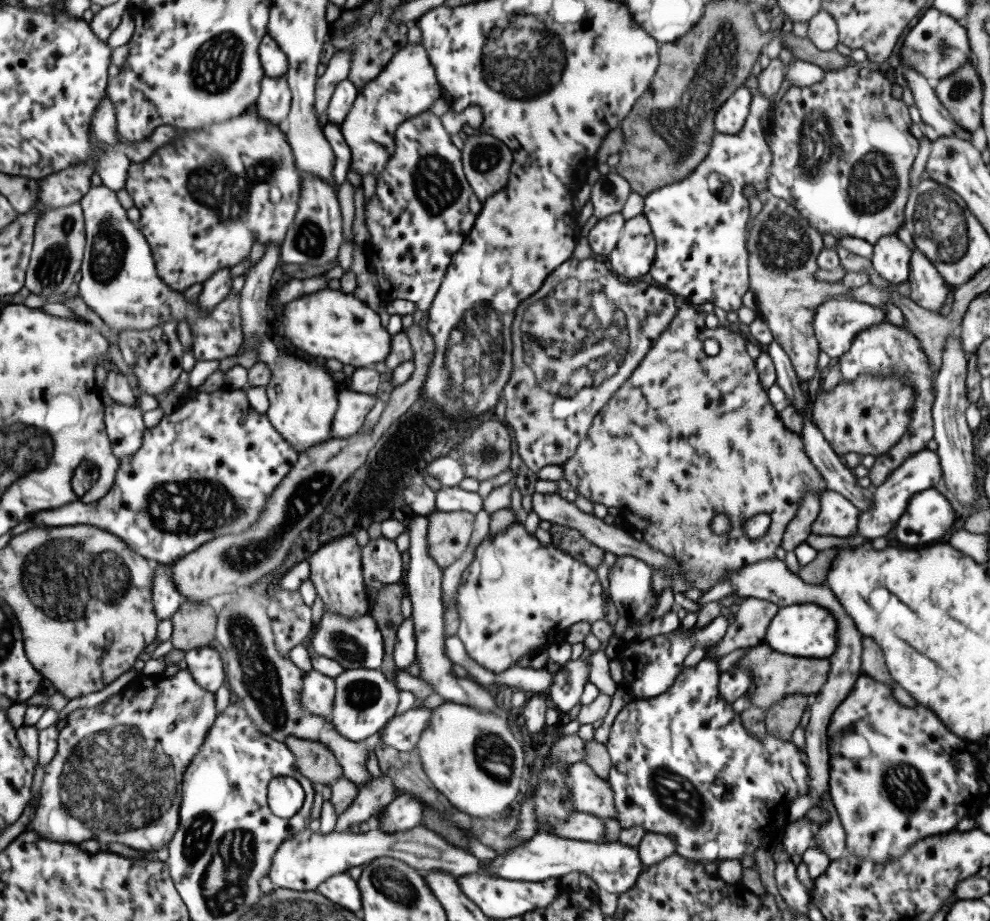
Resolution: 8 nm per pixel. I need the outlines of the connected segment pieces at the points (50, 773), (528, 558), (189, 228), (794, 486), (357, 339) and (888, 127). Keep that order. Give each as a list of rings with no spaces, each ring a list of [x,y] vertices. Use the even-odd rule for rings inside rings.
[[[180,669],[172,678],[160,676],[138,677],[116,696],[105,700],[104,708],[78,708],[66,716],[66,726],[59,730],[57,751],[54,758],[45,768],[44,782],[40,790],[40,802],[34,819],[28,824],[28,829],[35,830],[41,837],[58,841],[80,844],[84,840],[100,840],[100,842],[120,842],[137,851],[146,853],[157,852],[168,845],[179,825],[179,810],[182,800],[182,777],[188,768],[190,760],[197,755],[205,735],[214,725],[217,718],[216,697],[212,692],[203,690],[194,682],[188,669]]]
[[[517,520],[514,521],[510,526],[507,526],[502,532],[498,534],[487,535],[481,542],[476,546],[474,552],[473,561],[465,569],[457,588],[457,595],[455,597],[455,606],[459,614],[459,629],[457,635],[463,642],[464,650],[468,654],[468,658],[472,658],[474,662],[478,663],[478,666],[492,672],[493,674],[501,674],[504,670],[512,669],[518,665],[518,661],[524,656],[528,655],[534,649],[538,647],[549,648],[556,642],[565,642],[567,640],[567,630],[576,624],[577,622],[588,621],[590,624],[598,622],[598,620],[606,619],[607,611],[604,606],[604,598],[602,592],[602,585],[596,575],[595,568],[590,568],[585,562],[576,560],[570,556],[570,553],[564,552],[561,548],[558,548],[552,543],[544,546],[536,539],[533,534],[530,534],[526,527],[519,523]]]
[[[254,106],[237,117],[202,127],[200,130],[179,128],[179,136],[157,148],[149,159],[142,163],[132,162],[130,164],[124,189],[132,198],[134,207],[140,212],[140,219],[136,224],[152,250],[157,275],[172,290],[183,292],[193,284],[203,284],[221,268],[227,266],[232,268],[236,264],[240,264],[245,258],[249,258],[254,241],[263,245],[274,243],[274,245],[278,245],[278,248],[281,248],[286,233],[292,227],[296,213],[298,213],[298,198],[300,197],[300,185],[302,185],[301,174],[302,172],[296,170],[295,156],[289,145],[284,126],[273,125],[262,120],[256,112],[256,106]]]
[[[680,301],[678,313],[672,319],[672,322],[666,327],[666,330],[658,337],[658,340],[650,347],[648,354],[642,359],[642,362],[636,367],[636,370],[630,374],[630,380],[622,384],[622,388],[616,391],[612,400],[608,401],[594,417],[586,436],[582,443],[578,445],[576,453],[569,458],[562,466],[564,467],[564,479],[570,482],[570,495],[580,494],[590,499],[594,504],[600,503],[610,508],[618,508],[620,516],[629,523],[632,529],[640,530],[643,534],[643,540],[654,550],[663,552],[667,557],[678,560],[682,565],[683,572],[694,583],[694,588],[708,591],[725,574],[725,572],[740,570],[747,564],[754,564],[761,560],[770,560],[776,556],[776,548],[781,546],[784,531],[788,523],[798,512],[801,500],[807,495],[807,492],[817,492],[821,494],[827,489],[824,477],[818,472],[818,469],[812,464],[811,458],[802,444],[802,437],[793,433],[783,425],[779,412],[770,402],[767,390],[761,383],[759,372],[757,371],[755,360],[747,353],[746,343],[748,340],[741,333],[735,333],[722,325],[715,328],[708,328],[704,323],[706,314],[700,314],[687,302]],[[706,338],[716,338],[720,345],[720,351],[714,356],[704,353],[704,340]],[[724,513],[731,525],[727,533],[716,534],[712,530],[711,522],[714,516]],[[755,514],[769,514],[771,516],[771,525],[768,532],[752,540],[748,538],[743,531],[743,524]]]
[[[322,289],[312,294],[301,296],[294,302],[288,302],[279,322],[280,330],[284,337],[296,347],[325,359],[336,359],[342,364],[351,364],[355,367],[372,367],[384,362],[390,352],[391,336],[386,327],[382,327],[380,316],[372,309],[368,309],[364,303],[359,302],[353,293],[344,293],[336,289]]]
[[[850,64],[846,67],[830,69],[825,72],[825,77],[814,85],[796,86],[790,84],[786,92],[782,95],[778,104],[773,108],[772,125],[770,127],[770,137],[766,137],[767,143],[772,151],[772,165],[768,170],[768,194],[782,198],[788,202],[800,215],[802,215],[811,225],[823,235],[830,233],[837,240],[864,240],[866,243],[873,246],[878,240],[884,236],[896,234],[902,228],[902,223],[905,220],[905,207],[910,196],[910,171],[914,164],[914,158],[918,154],[919,140],[910,133],[910,126],[913,123],[908,112],[909,106],[902,101],[892,97],[891,84],[887,77],[880,71],[872,71],[866,67],[857,67]]]

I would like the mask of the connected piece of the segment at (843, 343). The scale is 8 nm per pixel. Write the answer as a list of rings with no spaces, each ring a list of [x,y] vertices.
[[[842,293],[832,295],[830,300],[826,300],[822,306],[816,308],[813,318],[814,332],[819,342],[819,350],[826,352],[834,362],[839,359],[851,347],[854,337],[865,328],[870,328],[875,324],[886,322],[886,313],[880,308],[874,308],[870,304],[854,300],[852,295]]]

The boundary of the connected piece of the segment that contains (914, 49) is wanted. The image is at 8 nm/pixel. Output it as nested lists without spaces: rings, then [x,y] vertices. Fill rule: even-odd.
[[[934,7],[928,8],[917,24],[906,34],[900,51],[901,62],[905,67],[917,70],[928,80],[942,80],[967,64],[974,57],[969,45],[965,26],[962,26],[953,16],[942,14]]]

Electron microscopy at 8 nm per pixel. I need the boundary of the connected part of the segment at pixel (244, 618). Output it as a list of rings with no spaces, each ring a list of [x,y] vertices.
[[[251,587],[232,593],[222,607],[215,628],[215,642],[224,648],[226,686],[240,702],[242,710],[246,710],[254,726],[258,726],[258,731],[280,742],[288,735],[296,735],[326,743],[340,761],[346,780],[350,780],[356,788],[372,784],[375,779],[371,778],[366,768],[368,742],[348,740],[336,731],[330,721],[302,711],[299,696],[302,696],[302,680],[306,678],[306,673],[293,664],[290,656],[278,652],[266,609],[266,604]]]

